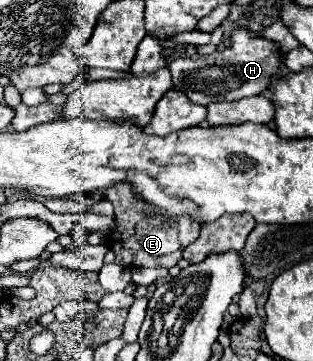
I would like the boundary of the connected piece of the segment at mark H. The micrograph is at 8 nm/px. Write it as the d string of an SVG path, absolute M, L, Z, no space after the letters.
M236 27L230 33L230 47L222 51L214 51L210 55L194 55L194 57L176 57L168 65L172 73L174 87L184 91L194 103L210 105L216 101L234 101L242 97L252 97L268 91L274 79L286 77L284 53L278 43L262 37L260 33L252 33L248 27Z

